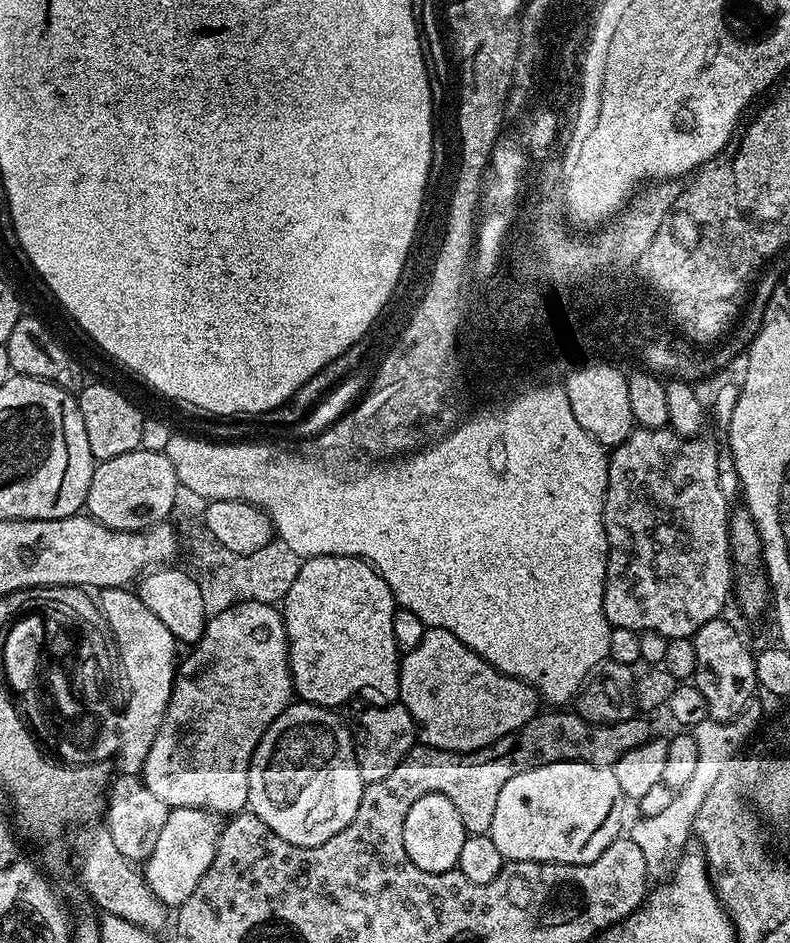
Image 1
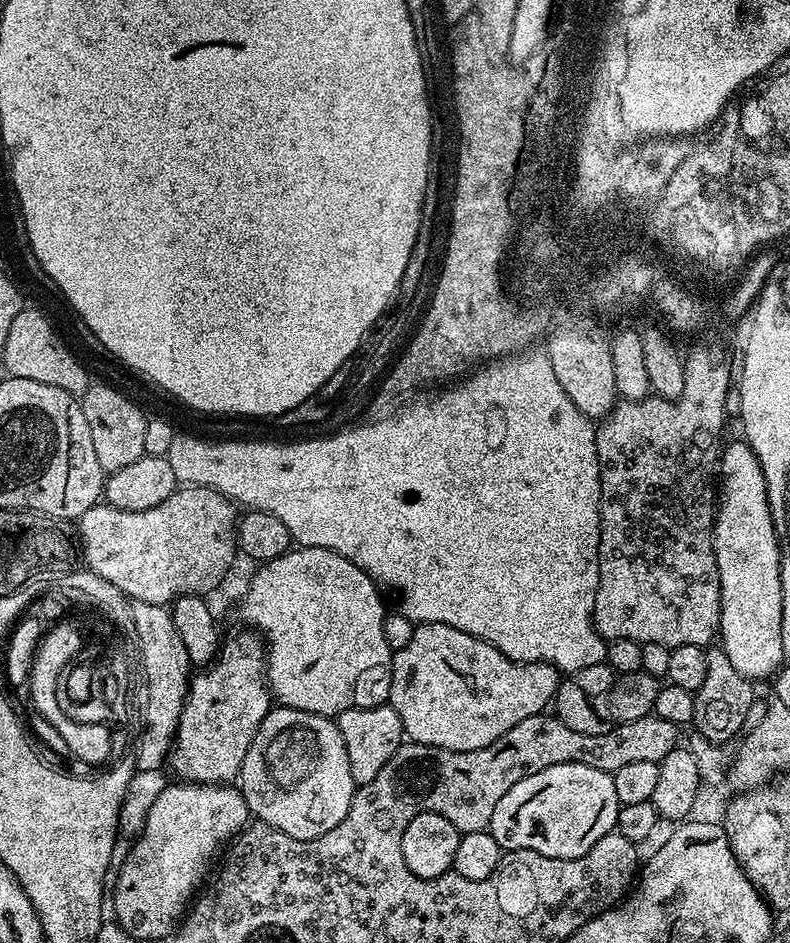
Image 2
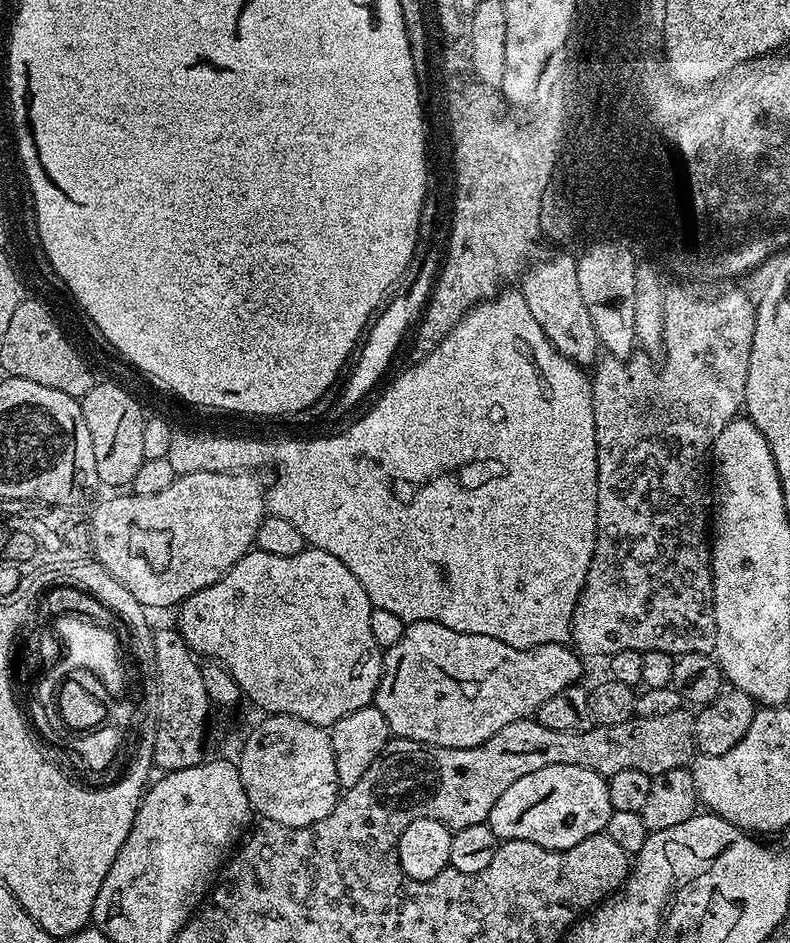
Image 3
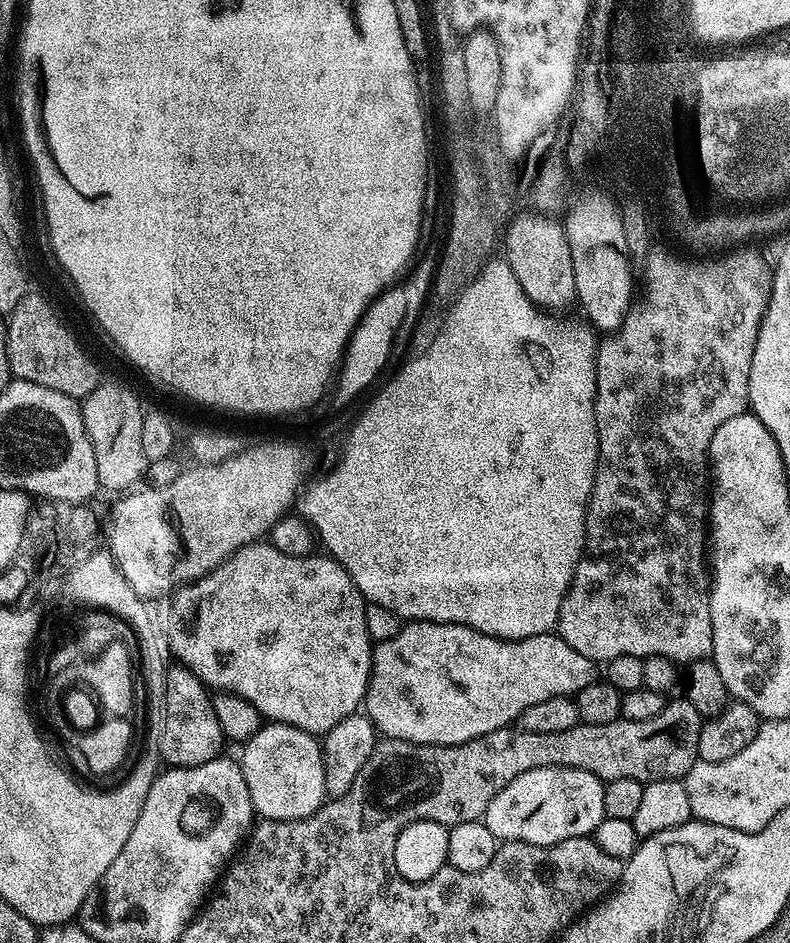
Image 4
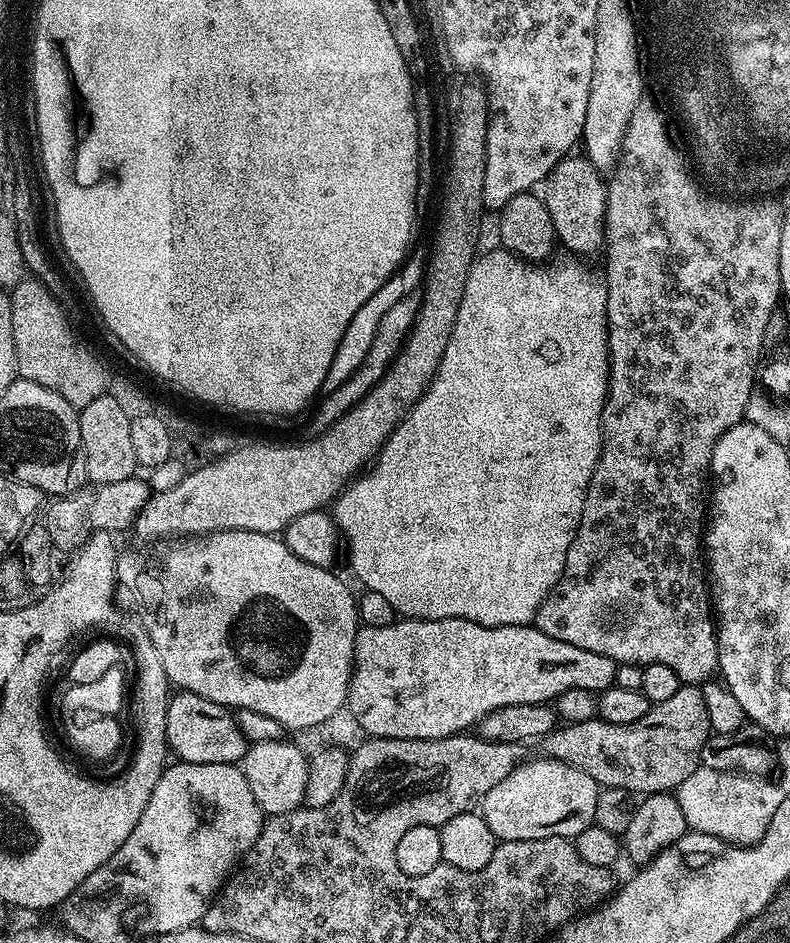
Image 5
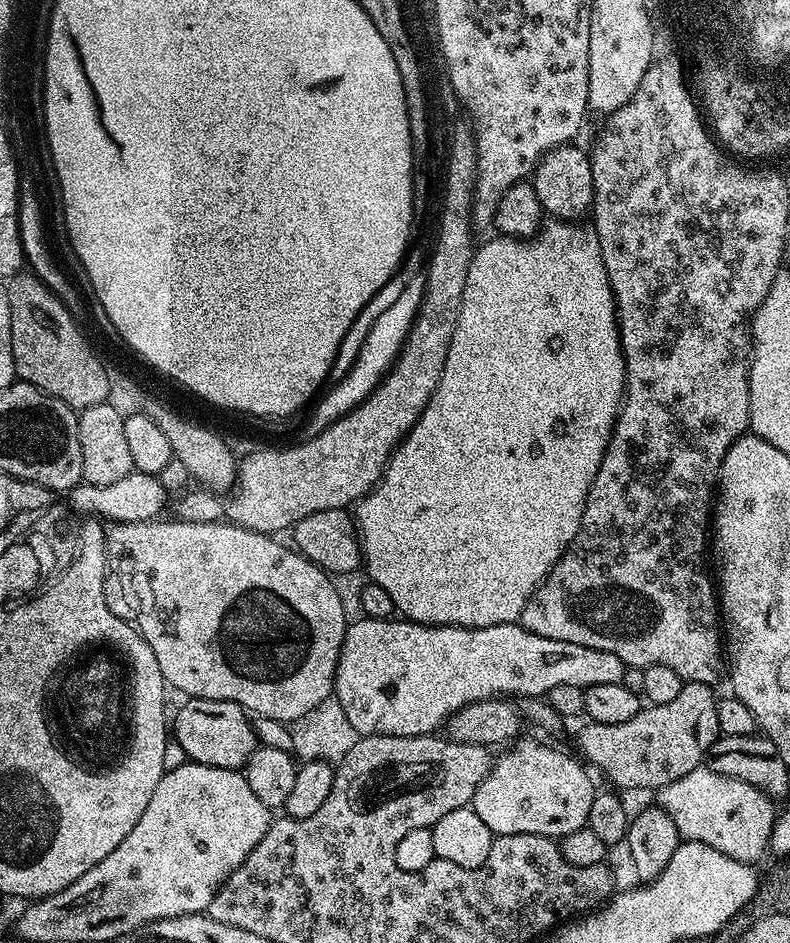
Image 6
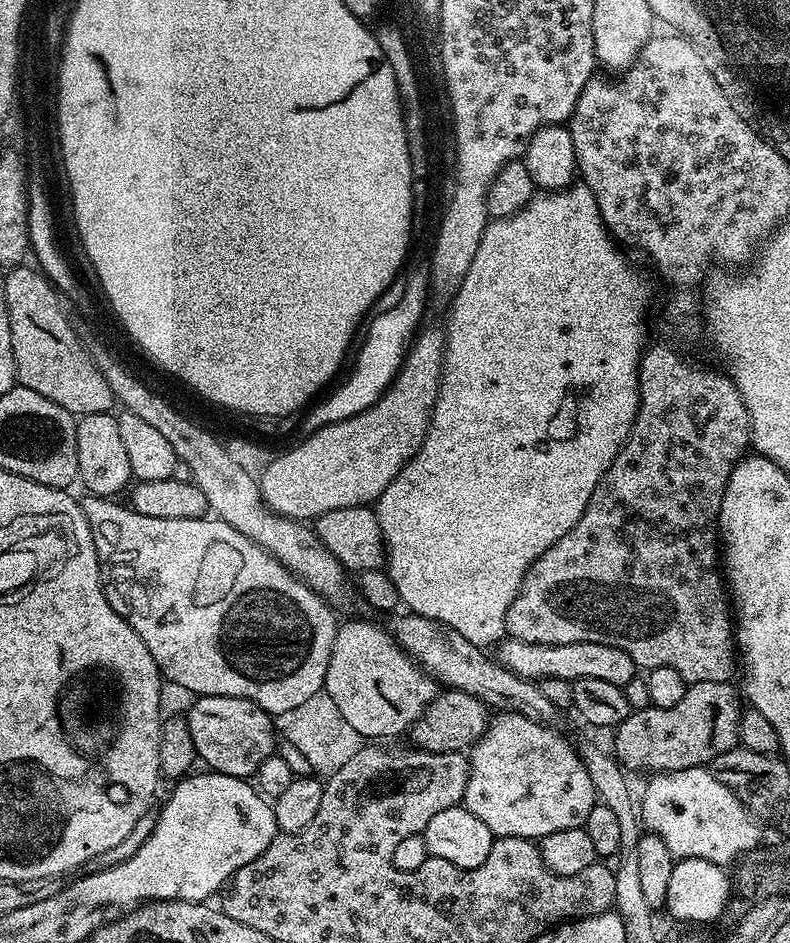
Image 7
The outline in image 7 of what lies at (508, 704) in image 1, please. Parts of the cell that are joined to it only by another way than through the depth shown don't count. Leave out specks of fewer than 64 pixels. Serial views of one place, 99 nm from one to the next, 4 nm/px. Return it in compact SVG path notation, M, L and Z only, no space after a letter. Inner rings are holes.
M352 620L349 624L341 623L339 627L337 627L334 646L330 654L330 666L326 670L326 678L324 679L323 691L334 702L334 706L338 706L338 710L342 710L342 718L346 718L346 722L350 722L350 726L354 726L354 730L358 730L358 734L362 738L368 738L368 736L396 736L399 732L407 733L412 725L415 724L416 719L428 709L428 703L438 694L438 685L436 681L397 644L396 637L392 635L387 627L379 628L378 625L367 624L364 620ZM511 638L499 645L504 667L522 677L524 680L539 682L546 677L563 680L581 680L582 678L602 678L602 682L614 682L625 685L638 676L634 658L618 646L606 646L598 642L574 642L573 644L531 644Z

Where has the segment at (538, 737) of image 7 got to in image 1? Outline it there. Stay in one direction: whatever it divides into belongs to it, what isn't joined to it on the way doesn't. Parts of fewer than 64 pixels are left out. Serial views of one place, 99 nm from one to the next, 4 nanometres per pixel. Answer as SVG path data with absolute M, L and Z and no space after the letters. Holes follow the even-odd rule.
M554 762L526 770L498 794L494 806L494 822L490 826L490 835L494 846L503 854L505 861L529 860L534 863L552 864L589 864L610 846L622 834L624 824L624 804L622 786L614 778L611 768L599 768L586 762Z

